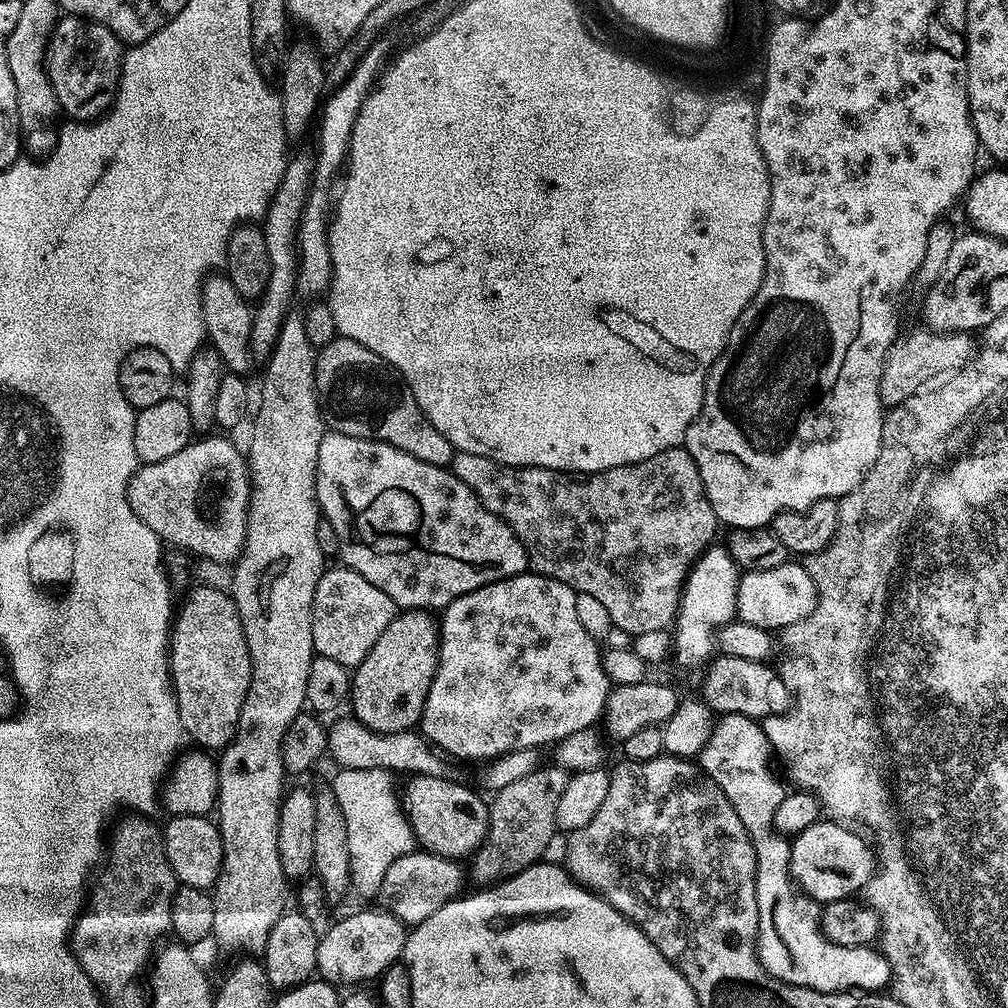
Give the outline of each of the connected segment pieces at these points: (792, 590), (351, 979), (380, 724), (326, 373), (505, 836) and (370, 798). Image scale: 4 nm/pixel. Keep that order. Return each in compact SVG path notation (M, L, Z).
M787 562L770 570L745 571L736 595L736 616L750 626L791 629L816 609L816 584L803 563Z
M375 907L364 908L361 912L352 912L349 916L342 917L320 936L316 972L329 984L360 986L363 985L360 984L363 980L375 981L384 975L390 965L403 957L409 929L387 908Z
M428 610L401 611L390 622L390 626L382 630L378 642L370 646L370 654L366 654L363 662L352 672L351 715L378 735L390 736L399 732L411 732L420 723L440 657L438 624L434 616L432 620L432 616L433 613Z
M343 338L334 339L325 348L319 349L316 358L316 391L320 394L320 407L331 431L389 444L439 468L448 468L451 465L454 455L452 444L446 442L445 436L434 426L434 422L426 418L403 376L378 354L374 354L374 350L366 350L366 346Z
M539 766L524 778L499 789L488 804L488 830L484 843L477 853L474 876L480 886L491 886L508 880L514 874L526 870L531 864L545 859L544 851L558 836L556 819L558 802L562 799L570 779L567 768Z
M340 768L330 783L330 789L346 820L346 839L349 843L350 874L353 893L379 897L382 874L402 854L413 851L414 837L408 817L402 811L390 788L391 777L382 769L358 770Z

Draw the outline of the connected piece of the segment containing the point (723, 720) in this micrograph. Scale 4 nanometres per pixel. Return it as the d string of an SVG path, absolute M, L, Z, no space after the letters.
M740 714L721 715L712 727L712 734L698 757L699 767L705 776L726 794L730 806L734 806L734 814L742 818L742 826L746 826L746 834L752 840L756 855L756 897L758 898L758 934L756 949L760 955L762 966L775 980L781 980L794 986L809 988L815 992L852 992L859 990L864 994L876 994L889 987L892 971L885 958L875 947L847 948L830 942L820 928L821 905L810 896L800 891L792 879L792 863L790 854L792 845L789 837L777 832L774 825L774 810L778 810L778 802L782 802L786 788L782 786L768 770L770 745L763 727L749 716Z

